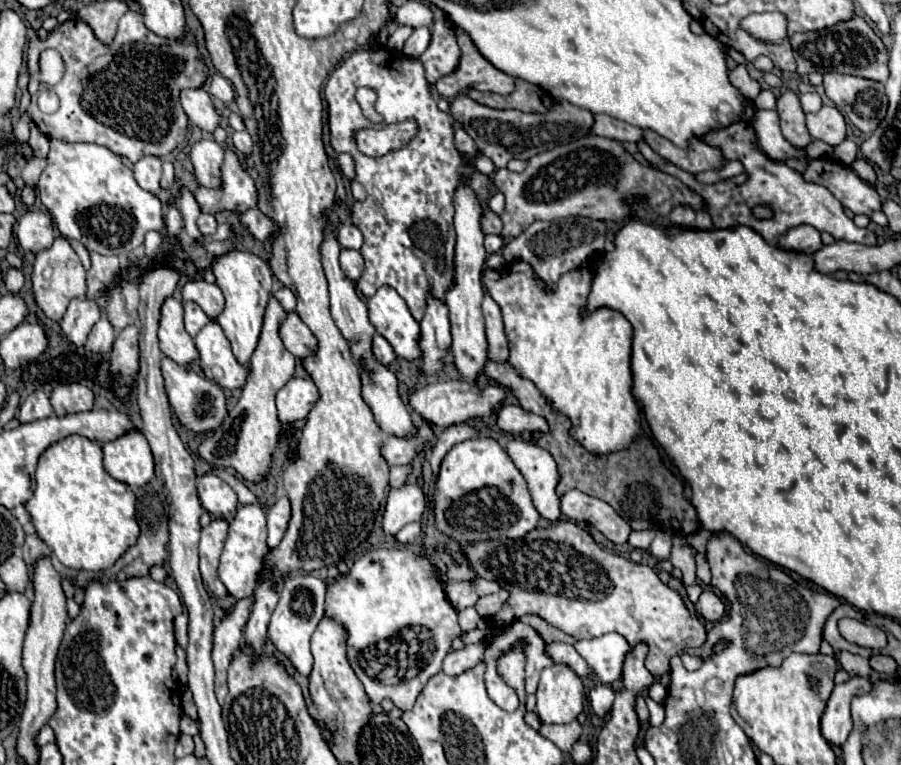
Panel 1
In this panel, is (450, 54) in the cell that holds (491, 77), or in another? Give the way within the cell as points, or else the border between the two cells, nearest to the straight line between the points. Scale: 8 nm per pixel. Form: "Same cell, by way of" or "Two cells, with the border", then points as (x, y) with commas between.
Two cells, with the border (433, 89), (440, 78), (454, 74), (460, 65), (461, 48), (457, 41), (457, 29)

